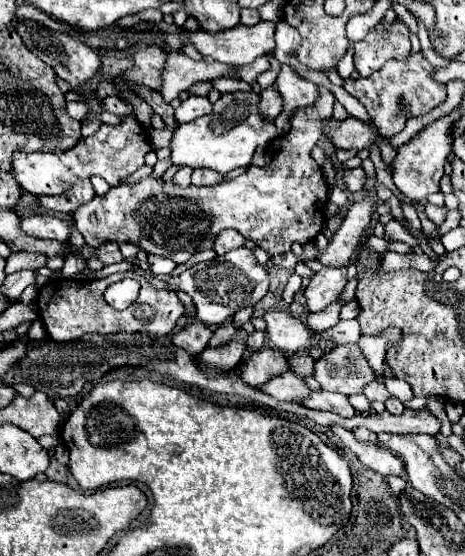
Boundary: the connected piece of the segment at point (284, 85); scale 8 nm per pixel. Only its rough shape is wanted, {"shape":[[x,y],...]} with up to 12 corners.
{"shape":[[290,66],[280,68],[274,88],[284,112],[278,132],[286,132],[286,118],[296,108],[318,98],[316,84],[302,80]]}

